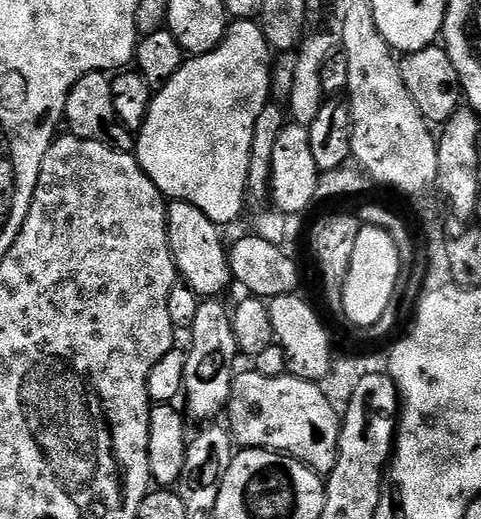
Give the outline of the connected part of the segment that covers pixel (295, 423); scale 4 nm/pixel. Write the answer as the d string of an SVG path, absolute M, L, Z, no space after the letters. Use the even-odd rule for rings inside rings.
M255 371L237 372L226 406L226 425L233 442L246 449L270 449L296 457L321 475L331 473L340 442L342 417L320 387L305 377L267 377Z

